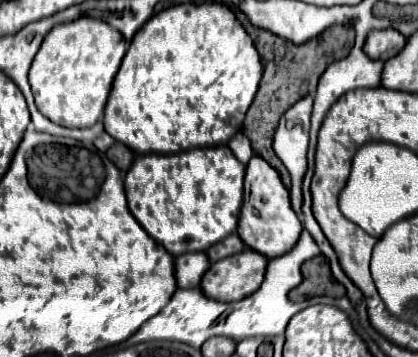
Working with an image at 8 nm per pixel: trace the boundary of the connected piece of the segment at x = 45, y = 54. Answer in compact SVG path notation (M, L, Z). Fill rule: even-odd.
M79 17L55 25L41 43L29 69L29 83L37 109L53 123L65 127L91 127L105 109L111 83L127 51L127 41L119 31L101 19Z

